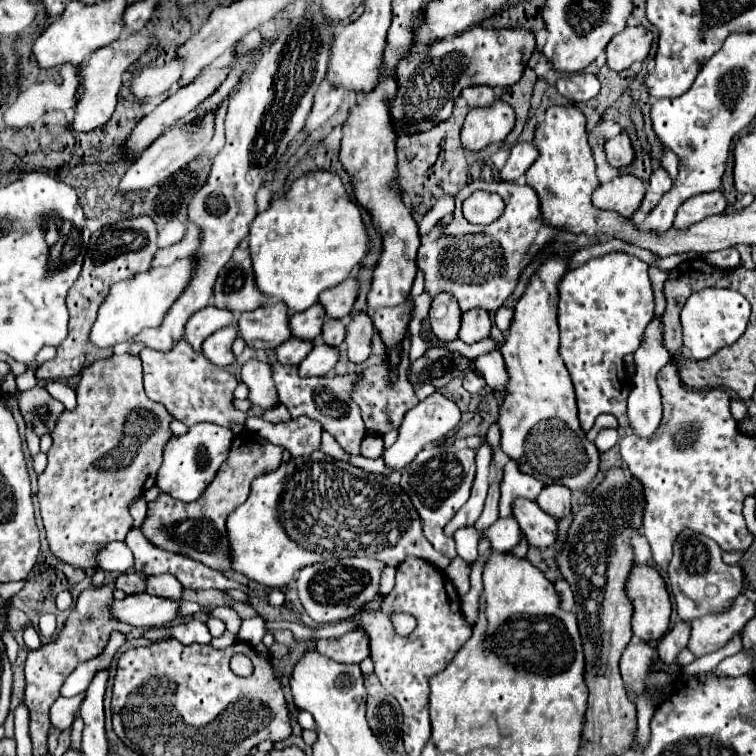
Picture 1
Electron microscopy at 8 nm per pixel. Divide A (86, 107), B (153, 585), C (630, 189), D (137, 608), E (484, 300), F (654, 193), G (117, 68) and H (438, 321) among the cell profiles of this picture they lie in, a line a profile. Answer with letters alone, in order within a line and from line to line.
A G
B
C
D
E
F
H

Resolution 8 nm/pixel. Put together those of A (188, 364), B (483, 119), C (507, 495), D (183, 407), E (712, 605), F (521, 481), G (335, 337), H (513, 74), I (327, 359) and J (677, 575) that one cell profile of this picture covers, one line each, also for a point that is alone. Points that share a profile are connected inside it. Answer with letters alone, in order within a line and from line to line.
A D
B
C F
E J
G
H
I

